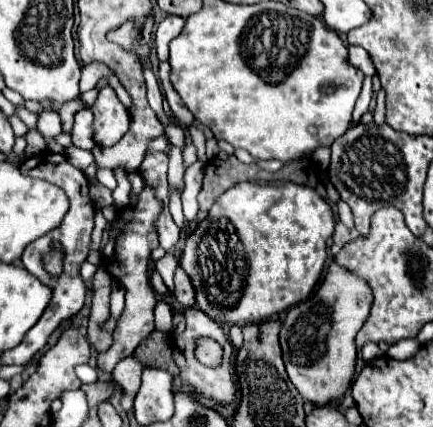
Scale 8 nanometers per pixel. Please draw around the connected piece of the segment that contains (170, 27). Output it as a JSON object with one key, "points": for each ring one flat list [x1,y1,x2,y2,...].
{"points":[[166,16,160,26,154,32,154,44,156,44,156,54,160,62,168,60,168,42,176,38,184,28,184,20,180,16]]}

